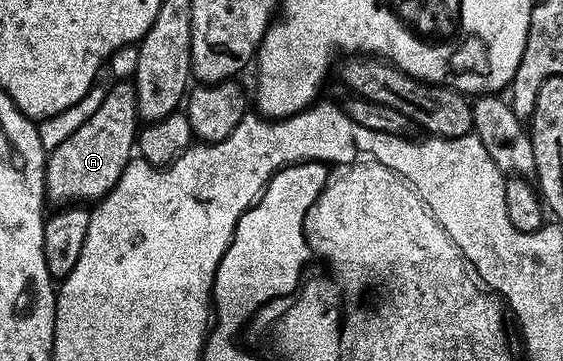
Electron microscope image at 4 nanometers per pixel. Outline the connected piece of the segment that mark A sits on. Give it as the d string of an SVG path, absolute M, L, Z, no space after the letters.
M120 79L113 83L112 87L107 88L105 99L101 101L95 115L92 115L78 127L68 139L60 143L59 147L52 149L47 154L45 187L47 200L51 204L68 205L101 200L110 193L112 187L119 181L124 167L132 159L137 142L137 131L140 127L138 100L136 99L133 82Z

